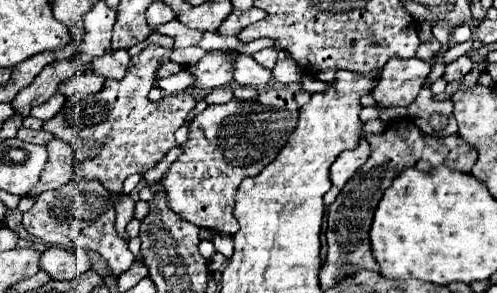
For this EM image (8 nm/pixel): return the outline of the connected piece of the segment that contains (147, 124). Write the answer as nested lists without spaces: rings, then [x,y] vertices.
[[[158,44],[146,46],[130,62],[122,80],[106,80],[102,92],[86,98],[66,98],[56,114],[58,126],[70,126],[84,140],[86,150],[74,150],[74,182],[100,180],[108,192],[122,192],[122,184],[130,174],[154,168],[170,148],[174,148],[174,132],[184,124],[188,112],[196,106],[191,95],[181,92],[159,102],[148,100],[156,68],[166,50]]]

